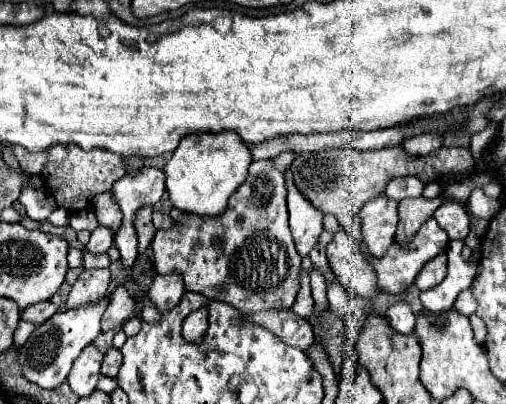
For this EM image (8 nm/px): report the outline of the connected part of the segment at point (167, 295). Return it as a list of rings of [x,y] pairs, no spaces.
[[[168,274],[168,276],[154,276],[154,282],[148,290],[148,298],[150,302],[164,314],[168,310],[172,310],[180,298],[184,294],[184,282],[180,278],[180,274]]]

